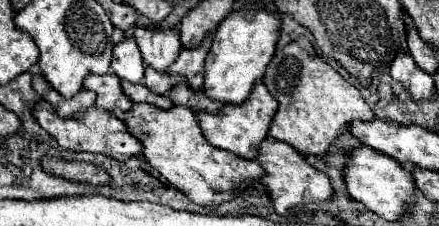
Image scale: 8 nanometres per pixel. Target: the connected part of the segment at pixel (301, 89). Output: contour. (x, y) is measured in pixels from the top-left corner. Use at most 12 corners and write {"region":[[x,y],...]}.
{"region":[[306,37],[276,51],[262,81],[280,103],[268,133],[328,153],[360,91]]}

